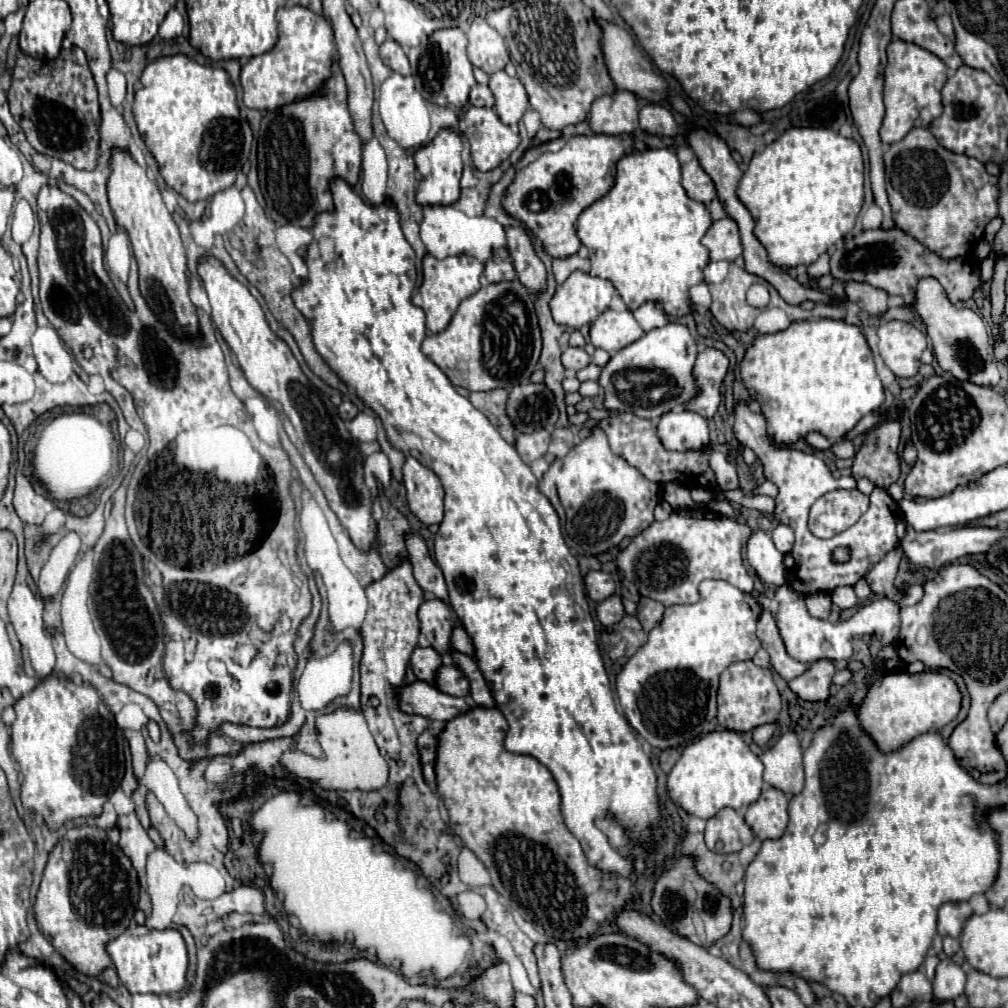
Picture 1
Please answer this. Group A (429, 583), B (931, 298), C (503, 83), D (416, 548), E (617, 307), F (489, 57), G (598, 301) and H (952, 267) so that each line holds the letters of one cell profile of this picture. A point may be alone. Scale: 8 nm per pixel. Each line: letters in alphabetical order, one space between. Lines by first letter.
A D
B
C
E
F
G
H

